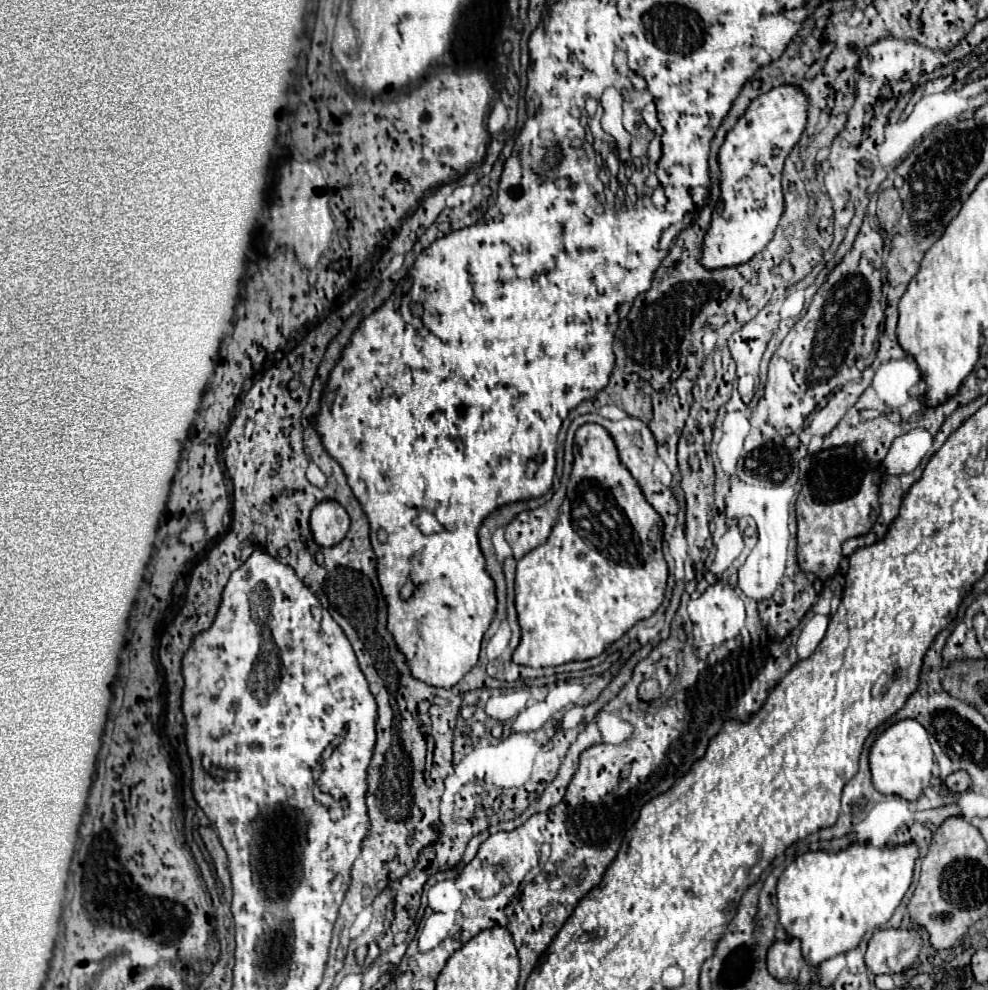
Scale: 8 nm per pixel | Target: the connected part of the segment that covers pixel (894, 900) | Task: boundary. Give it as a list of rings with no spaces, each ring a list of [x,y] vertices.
[[[849,845],[837,853],[813,851],[799,855],[781,875],[777,883],[779,899],[779,923],[783,925],[789,939],[801,941],[801,953],[805,961],[811,963],[811,971],[823,961],[855,949],[863,935],[879,925],[885,925],[897,905],[901,903],[905,891],[913,879],[913,865],[919,855],[917,845],[899,845],[899,847],[869,847],[869,845]]]

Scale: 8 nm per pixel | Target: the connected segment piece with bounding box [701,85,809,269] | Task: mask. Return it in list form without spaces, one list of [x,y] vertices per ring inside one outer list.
[[[795,85],[773,87],[753,99],[747,113],[727,133],[719,149],[723,211],[713,213],[711,227],[703,239],[703,267],[721,269],[747,263],[773,239],[775,227],[785,211],[781,171],[793,145],[797,145],[805,131],[807,101],[809,97]]]

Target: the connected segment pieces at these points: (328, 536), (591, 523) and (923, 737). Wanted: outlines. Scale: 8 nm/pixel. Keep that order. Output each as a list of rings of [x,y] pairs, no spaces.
[[[321,501],[311,511],[311,531],[317,545],[333,547],[347,535],[349,515],[337,501]]]
[[[597,423],[579,427],[573,455],[575,463],[557,525],[543,545],[517,563],[515,607],[521,625],[521,643],[513,653],[513,661],[527,667],[553,667],[601,655],[637,621],[651,617],[663,603],[667,589],[669,571],[661,551],[661,515],[645,501],[637,481],[621,465],[611,433]]]
[[[913,719],[897,721],[895,725],[887,727],[871,747],[869,753],[873,785],[883,795],[899,795],[907,801],[917,801],[923,791],[931,785],[933,779],[933,765],[935,755],[929,745],[929,735],[921,723]]]

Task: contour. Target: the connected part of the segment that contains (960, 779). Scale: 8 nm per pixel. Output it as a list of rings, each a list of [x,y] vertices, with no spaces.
[[[957,771],[945,779],[945,785],[951,793],[965,793],[971,787],[971,779],[965,771]]]

